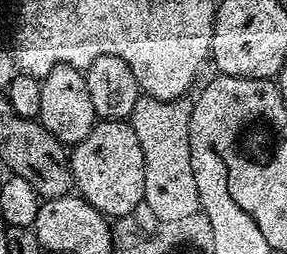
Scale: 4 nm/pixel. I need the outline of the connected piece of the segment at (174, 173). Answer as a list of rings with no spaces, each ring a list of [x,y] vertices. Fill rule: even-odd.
[[[141,96],[130,119],[134,136],[142,144],[142,160],[146,180],[144,181],[143,205],[160,222],[176,224],[180,218],[201,212],[198,184],[194,184],[194,168],[190,160],[190,112],[192,102],[177,100],[167,102],[157,98]]]

